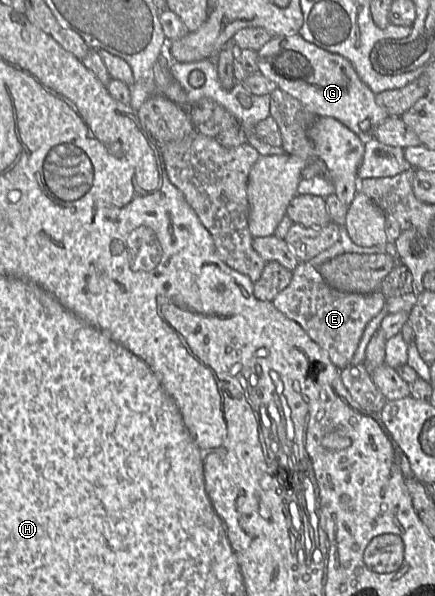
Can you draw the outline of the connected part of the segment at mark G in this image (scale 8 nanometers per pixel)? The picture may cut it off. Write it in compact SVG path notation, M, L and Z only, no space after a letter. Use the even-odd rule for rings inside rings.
M299 34L277 36L257 51L259 72L284 92L299 100L318 117L332 117L365 143L388 117L375 102L375 94L358 77L353 65L343 56L307 42Z

